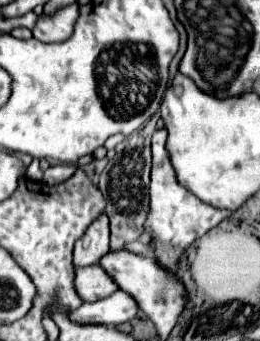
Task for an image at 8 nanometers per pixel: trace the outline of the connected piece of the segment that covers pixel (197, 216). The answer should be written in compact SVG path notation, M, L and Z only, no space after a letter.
M165 129L155 131L153 145L151 145L151 151L153 151L151 185L149 185L151 201L149 201L149 213L147 213L147 219L143 223L143 229L151 235L155 261L165 271L177 275L179 259L183 257L187 247L191 247L199 237L203 237L207 231L211 231L223 219L227 219L231 215L231 211L207 207L205 203L199 203L199 199L195 199L185 187L179 187L179 183L175 183L175 171L167 159L165 141L167 141L167 131Z

